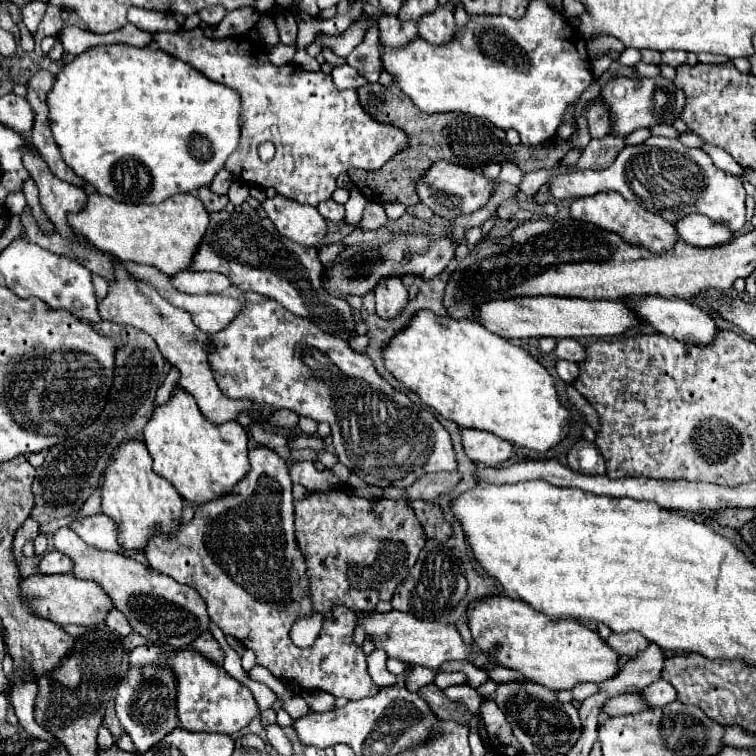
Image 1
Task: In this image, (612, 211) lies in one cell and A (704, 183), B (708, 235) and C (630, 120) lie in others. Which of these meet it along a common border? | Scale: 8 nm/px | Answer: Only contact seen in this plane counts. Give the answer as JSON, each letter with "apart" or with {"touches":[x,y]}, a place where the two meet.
{"A":{"touches":[630,201]},"B":{"touches":[676,231]},"C":"apart"}

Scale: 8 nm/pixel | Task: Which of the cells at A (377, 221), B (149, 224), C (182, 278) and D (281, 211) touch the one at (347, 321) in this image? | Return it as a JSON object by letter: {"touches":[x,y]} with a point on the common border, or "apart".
{"A":"apart","B":{"touches":[200,241]},"C":{"touches":[213,271]},"D":{"touches":[286,236]}}

